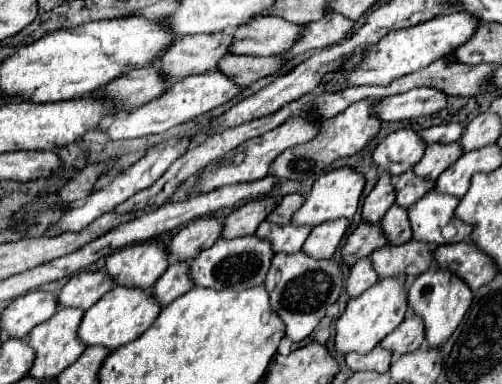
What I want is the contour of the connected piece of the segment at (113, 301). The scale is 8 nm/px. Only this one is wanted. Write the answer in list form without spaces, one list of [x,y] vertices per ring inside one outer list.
[[[113,286],[97,304],[93,304],[85,312],[77,330],[77,338],[85,346],[105,346],[109,350],[115,350],[121,344],[133,342],[139,334],[143,334],[155,322],[159,312],[161,312],[161,306],[151,298],[149,292],[139,288]]]

